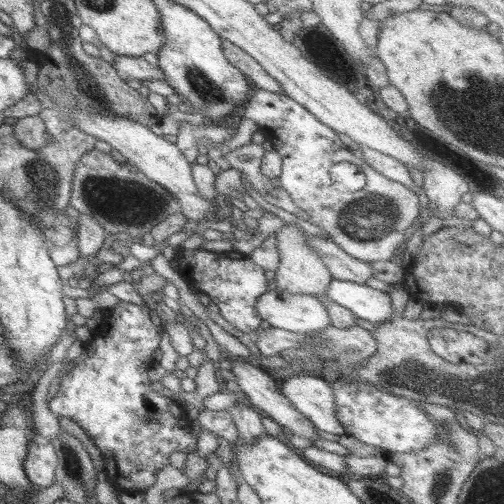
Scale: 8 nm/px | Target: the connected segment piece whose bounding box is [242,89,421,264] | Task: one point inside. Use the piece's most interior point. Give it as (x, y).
(369, 225)

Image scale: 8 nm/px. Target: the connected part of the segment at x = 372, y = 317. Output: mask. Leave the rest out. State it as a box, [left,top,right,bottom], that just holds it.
[325,279,392,326]

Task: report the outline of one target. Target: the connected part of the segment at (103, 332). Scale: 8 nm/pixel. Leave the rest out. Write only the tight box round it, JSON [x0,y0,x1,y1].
[49,301,197,493]

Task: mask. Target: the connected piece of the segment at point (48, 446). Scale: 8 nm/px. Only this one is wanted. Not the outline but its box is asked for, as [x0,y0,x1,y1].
[24,431,57,488]

